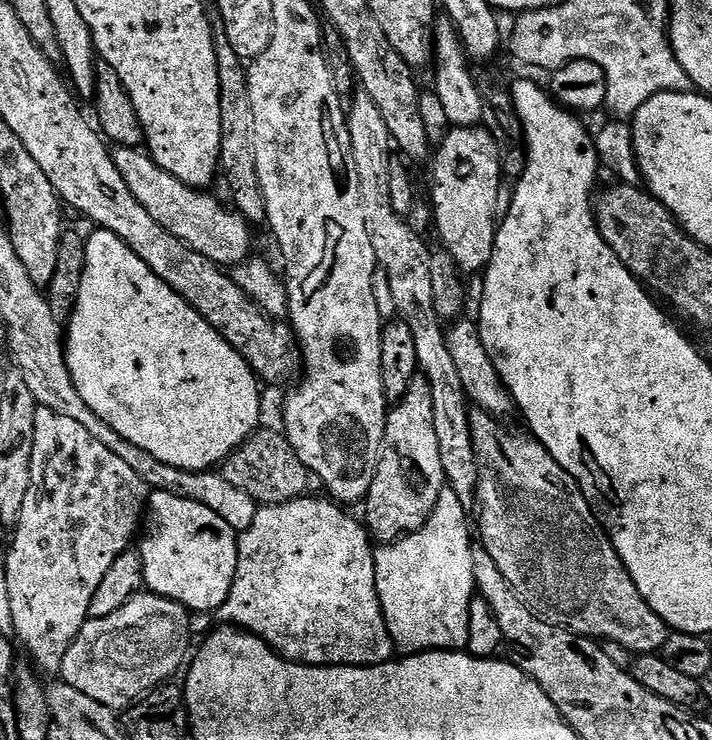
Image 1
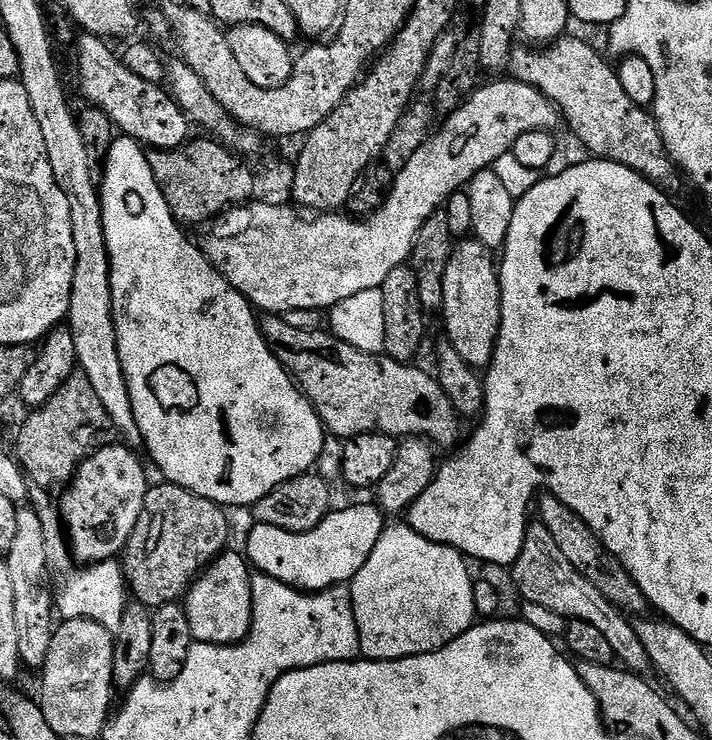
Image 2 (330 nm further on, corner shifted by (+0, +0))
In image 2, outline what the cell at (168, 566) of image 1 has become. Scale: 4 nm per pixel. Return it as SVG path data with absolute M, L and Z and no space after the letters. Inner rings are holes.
M225 550L200 573L183 597L190 634L197 644L239 644L252 625L252 578L243 555Z

